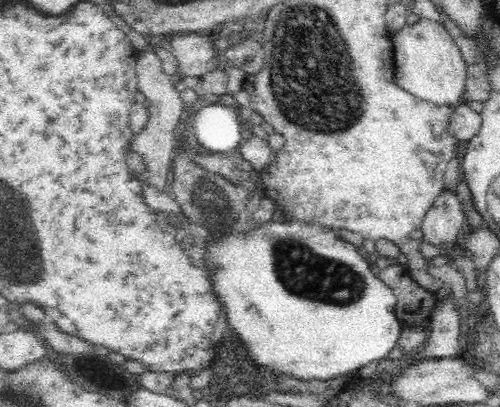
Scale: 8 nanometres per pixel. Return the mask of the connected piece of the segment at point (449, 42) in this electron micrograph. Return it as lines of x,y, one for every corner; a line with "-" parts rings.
419,19
413,25
405,25
391,36
395,55
395,84
418,99
433,104
453,105
464,101
467,67
458,44
443,23

